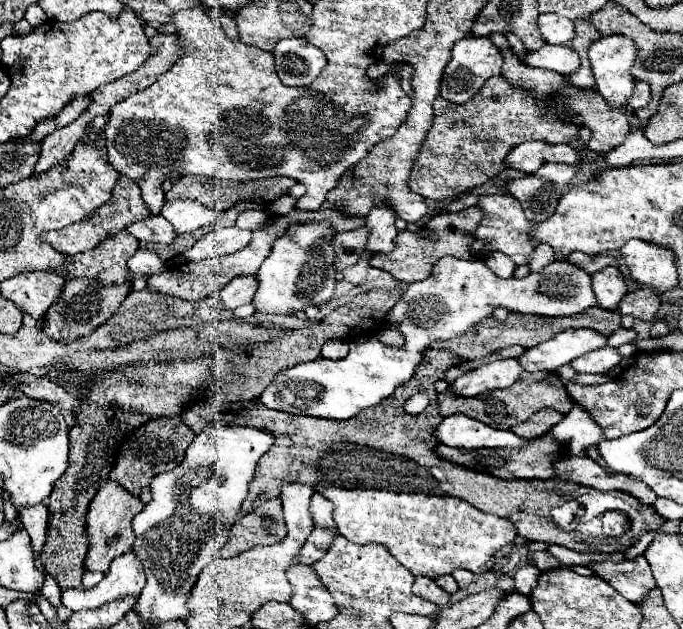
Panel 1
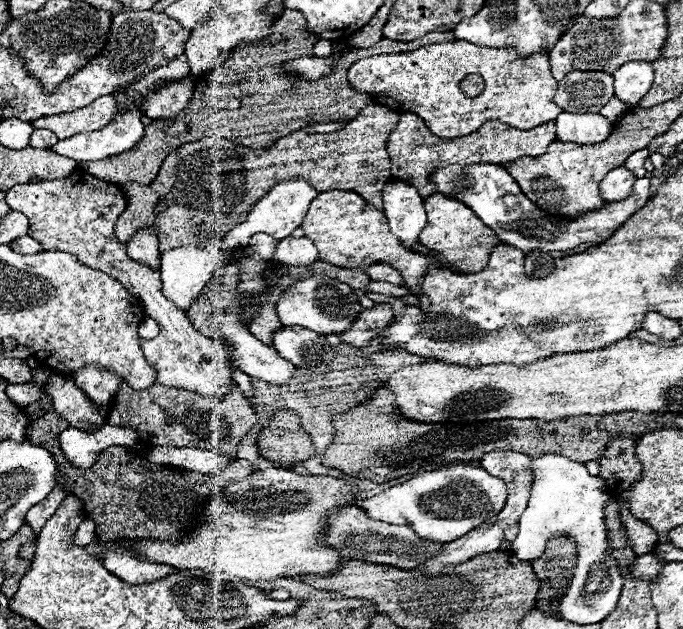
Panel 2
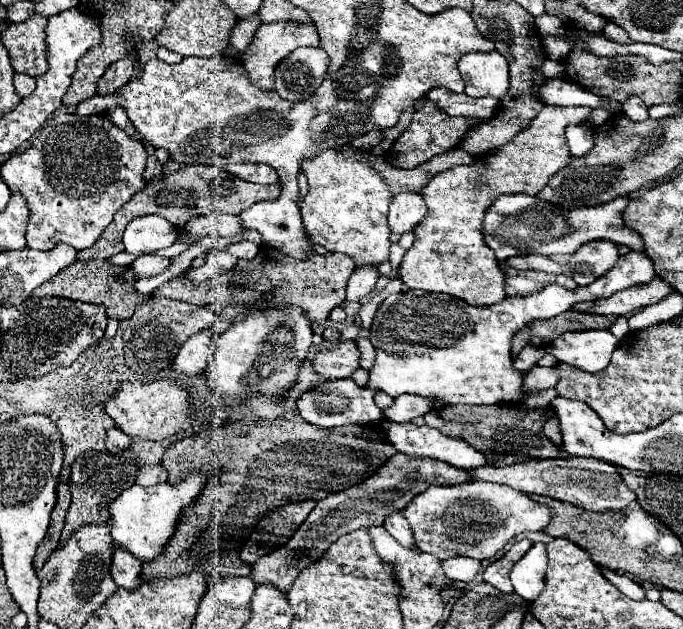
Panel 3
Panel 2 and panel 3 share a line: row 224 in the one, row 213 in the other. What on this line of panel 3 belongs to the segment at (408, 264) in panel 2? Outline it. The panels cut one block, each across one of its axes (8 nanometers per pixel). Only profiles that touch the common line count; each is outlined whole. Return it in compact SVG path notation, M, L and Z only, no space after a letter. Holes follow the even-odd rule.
M326 150L316 158L304 160L302 172L308 176L310 192L300 200L300 210L310 238L330 252L342 252L354 258L356 266L378 266L388 260L392 244L388 206L392 194L382 176L364 158L348 160L336 150Z

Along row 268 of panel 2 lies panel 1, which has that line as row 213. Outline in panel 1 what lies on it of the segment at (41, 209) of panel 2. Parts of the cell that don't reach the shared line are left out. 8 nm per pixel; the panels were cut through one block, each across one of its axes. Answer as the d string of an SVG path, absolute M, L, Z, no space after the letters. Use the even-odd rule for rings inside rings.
M120 176L114 192L112 192L112 202L100 206L100 210L96 210L92 214L92 218L88 220L82 220L80 224L72 224L68 228L60 228L60 230L52 230L52 232L46 232L44 234L44 242L52 244L54 250L60 250L62 254L68 254L68 256L74 256L74 254L80 254L84 250L92 250L98 246L100 240L104 238L110 238L118 232L124 230L124 226L128 226L130 222L138 222L138 220L144 220L148 218L150 212L148 212L148 206L144 206L144 200L140 196L140 188L126 176Z

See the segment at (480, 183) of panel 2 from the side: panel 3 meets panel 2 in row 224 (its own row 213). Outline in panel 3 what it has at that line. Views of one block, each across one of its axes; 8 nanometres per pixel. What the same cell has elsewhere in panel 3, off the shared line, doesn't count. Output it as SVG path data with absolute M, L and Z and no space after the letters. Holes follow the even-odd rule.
M504 194L500 196L486 212L484 218L484 240L486 244L496 252L496 258L502 262L512 256L526 256L526 254L544 254L544 256L554 256L554 254L572 254L576 252L582 244L588 244L592 240L610 240L614 244L626 244L632 250L642 250L642 238L624 226L622 222L622 212L628 204L626 196L614 198L612 202L604 202L598 206L590 208L576 208L576 210L564 210L556 204L544 202L538 196L528 196L528 194Z

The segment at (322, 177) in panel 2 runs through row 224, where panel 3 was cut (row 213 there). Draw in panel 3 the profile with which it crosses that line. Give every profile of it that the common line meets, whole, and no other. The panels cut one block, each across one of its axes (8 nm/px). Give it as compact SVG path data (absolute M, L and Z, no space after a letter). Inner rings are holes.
M184 166L174 174L164 174L164 178L160 182L150 182L146 184L144 190L140 190L138 194L134 194L130 198L128 204L124 204L116 214L114 214L114 222L102 232L102 236L96 240L94 246L90 246L88 250L82 250L78 254L78 260L92 260L92 258L110 258L118 252L124 250L122 246L122 232L126 228L126 224L142 214L158 214L162 218L166 218L172 226L180 228L184 226L192 216L202 216L202 214L238 214L246 208L250 208L256 202L264 202L264 200L276 200L280 196L280 184L274 186L260 186L260 184L252 184L246 182L234 174L228 174L224 170L218 170L216 166Z

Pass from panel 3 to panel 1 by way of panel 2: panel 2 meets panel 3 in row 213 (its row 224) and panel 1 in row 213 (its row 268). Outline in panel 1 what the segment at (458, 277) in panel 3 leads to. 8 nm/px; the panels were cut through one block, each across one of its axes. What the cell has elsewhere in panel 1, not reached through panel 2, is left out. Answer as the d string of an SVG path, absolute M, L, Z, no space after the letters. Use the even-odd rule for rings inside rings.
M472 206L472 208L466 208L462 212L454 212L454 214L440 214L440 216L432 216L428 218L426 222L426 228L432 230L430 236L418 236L418 234L410 234L410 232L398 232L396 236L396 246L392 252L388 254L382 254L382 252L376 252L372 254L370 258L370 266L374 268L380 268L388 274L392 274L396 280L400 282L420 282L424 278L428 278L432 266L444 258L444 256L456 256L456 258L474 258L470 252L468 252L468 246L474 242L474 238L470 238L472 234L468 232L474 232L478 222L482 218L482 210L478 206Z

